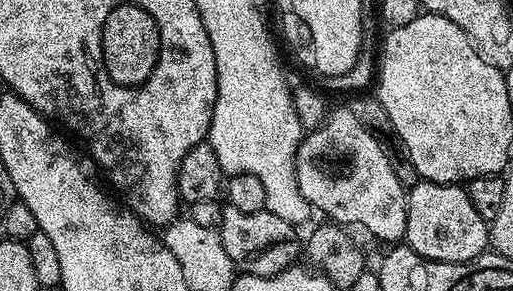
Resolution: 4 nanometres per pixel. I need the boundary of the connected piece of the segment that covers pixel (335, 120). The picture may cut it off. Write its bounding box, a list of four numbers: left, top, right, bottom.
[297,108,408,244]

